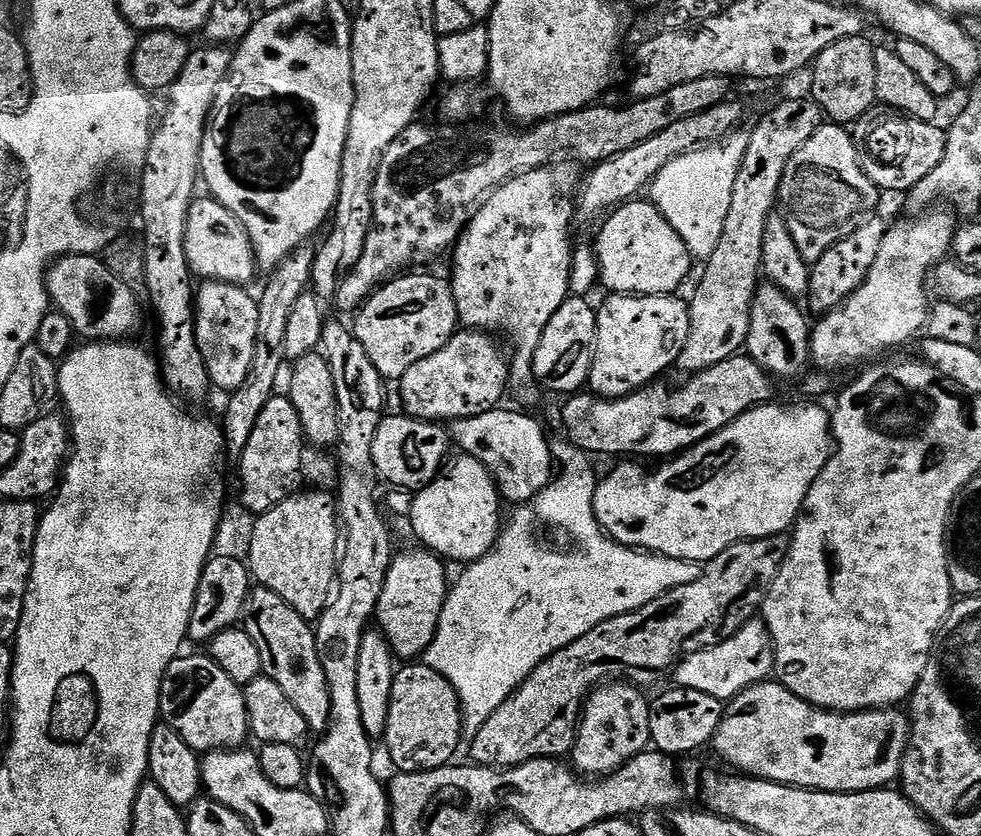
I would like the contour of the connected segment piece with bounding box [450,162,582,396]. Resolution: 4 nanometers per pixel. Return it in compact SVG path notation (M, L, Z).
M561 162L553 164L550 168L530 170L506 182L473 212L451 253L453 256L450 283L459 323L468 330L489 334L501 332L508 339L510 384L524 396L530 395L538 388L532 367L544 328L570 296L568 287L574 251L572 219L575 221L578 216L576 197L582 183L582 172L579 170L581 171L575 163Z

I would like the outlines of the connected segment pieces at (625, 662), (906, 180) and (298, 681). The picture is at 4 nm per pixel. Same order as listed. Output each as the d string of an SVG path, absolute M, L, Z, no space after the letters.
M784 534L767 536L764 540L739 540L722 550L722 554L707 561L694 582L686 582L686 586L664 592L654 602L638 610L594 626L590 634L582 634L578 642L570 642L570 646L546 658L533 670L530 678L526 678L526 682L522 682L518 690L510 694L510 698L506 698L506 702L502 702L502 706L498 706L498 710L486 718L486 722L482 722L482 730L471 737L471 763L482 768L506 769L522 766L531 760L571 757L572 747L576 745L576 731L580 729L584 702L593 689L617 678L637 686L652 684L663 672L664 675L671 673L685 656L710 646L718 646L718 642L738 634L738 630L742 630L742 626L746 626L763 609L764 599L768 597L770 586L780 572L789 543L789 537Z
M871 108L863 120L857 120L851 129L860 165L864 167L870 182L874 182L885 193L911 192L918 182L922 182L922 178L926 178L926 174L934 170L934 166L938 166L938 162L942 162L946 154L948 138L945 129L938 125L927 120L915 120L892 108Z
M253 587L248 594L248 600L244 603L244 614L242 617L242 627L254 638L258 645L258 650L262 654L262 666L264 675L269 676L274 682L278 682L278 687L285 692L286 698L294 702L294 707L302 718L306 718L309 733L323 734L330 722L330 686L326 686L326 674L322 674L322 662L318 662L318 646L316 645L316 634L313 625L294 610L274 590L269 588Z

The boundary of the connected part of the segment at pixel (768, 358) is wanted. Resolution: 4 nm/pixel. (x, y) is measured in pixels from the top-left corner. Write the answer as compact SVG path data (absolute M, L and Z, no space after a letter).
M767 282L761 283L757 287L752 299L746 352L747 355L752 357L754 362L758 362L758 366L762 366L765 372L777 381L792 380L795 376L797 378L803 377L810 364L810 357L812 355L812 329L810 327L810 320L804 317L805 309L803 307L800 309L796 304L799 303L793 297L785 294L778 286Z

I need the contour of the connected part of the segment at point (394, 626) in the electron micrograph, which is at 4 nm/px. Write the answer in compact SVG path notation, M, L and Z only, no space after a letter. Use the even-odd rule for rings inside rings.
M431 550L419 551L404 552L401 556L399 553L393 559L374 617L379 631L392 647L393 656L404 662L423 657L430 646L450 587L445 561Z

